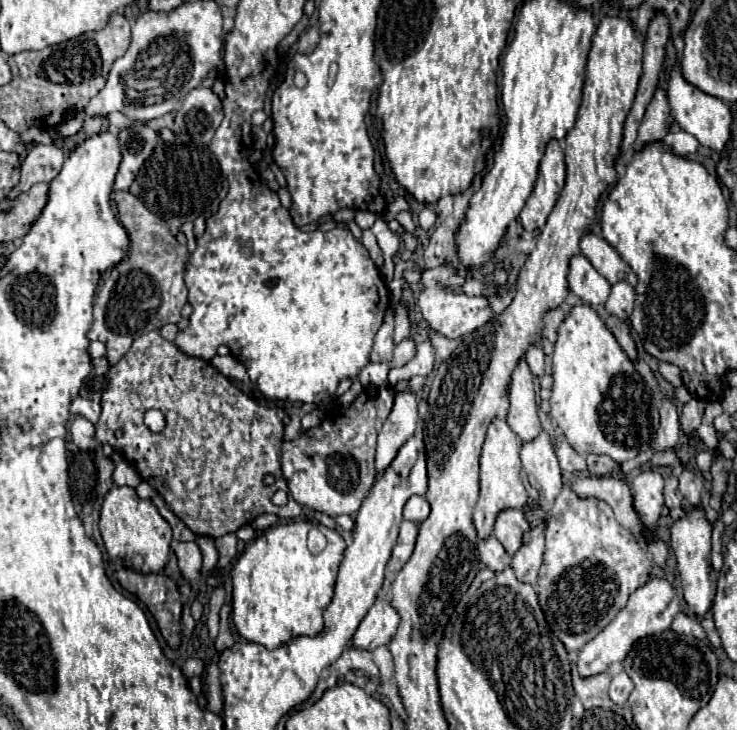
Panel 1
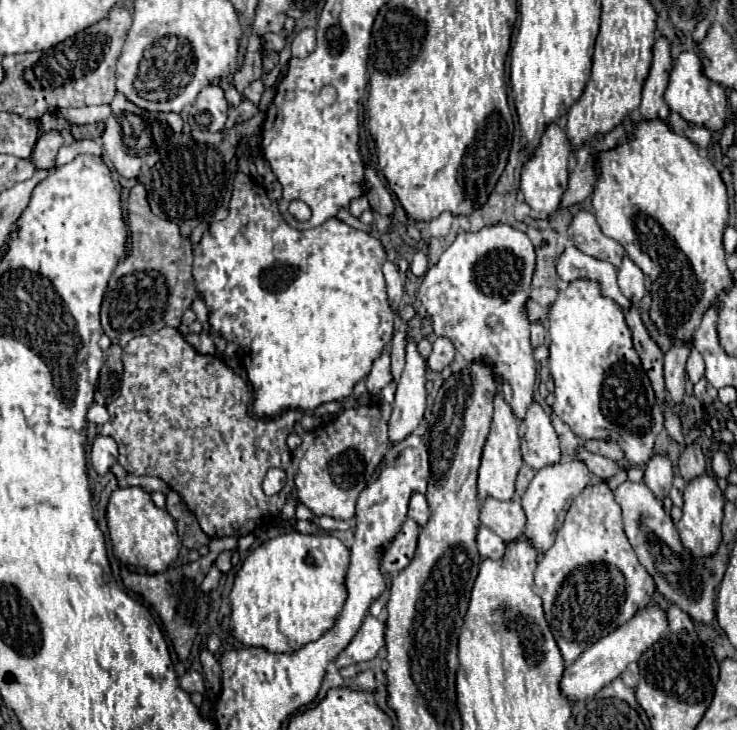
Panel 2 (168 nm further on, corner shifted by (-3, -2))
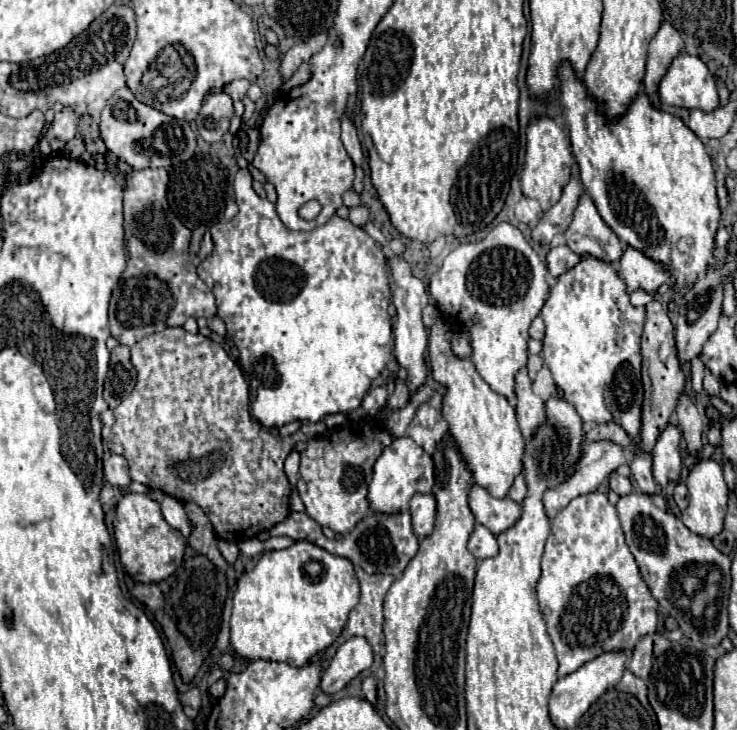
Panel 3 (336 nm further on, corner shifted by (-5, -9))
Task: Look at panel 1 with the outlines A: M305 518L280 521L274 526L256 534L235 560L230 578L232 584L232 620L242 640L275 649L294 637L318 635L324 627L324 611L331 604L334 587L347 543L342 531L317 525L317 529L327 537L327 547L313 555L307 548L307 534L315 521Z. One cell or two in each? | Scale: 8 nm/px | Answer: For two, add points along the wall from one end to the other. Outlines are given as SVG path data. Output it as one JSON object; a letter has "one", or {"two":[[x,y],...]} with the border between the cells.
{"A":"one"}

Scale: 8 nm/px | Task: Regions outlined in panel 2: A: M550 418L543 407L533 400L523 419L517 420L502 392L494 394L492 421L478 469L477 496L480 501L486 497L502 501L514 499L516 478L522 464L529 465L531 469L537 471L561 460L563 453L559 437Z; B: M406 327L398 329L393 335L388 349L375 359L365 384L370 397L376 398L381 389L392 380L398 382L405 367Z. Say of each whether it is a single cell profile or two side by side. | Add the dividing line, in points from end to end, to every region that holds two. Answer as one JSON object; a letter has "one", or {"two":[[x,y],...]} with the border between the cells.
{"A":{"two":[[519,420],[517,432],[523,463]]},"B":{"two":[[389,348],[390,373],[393,379]]}}

